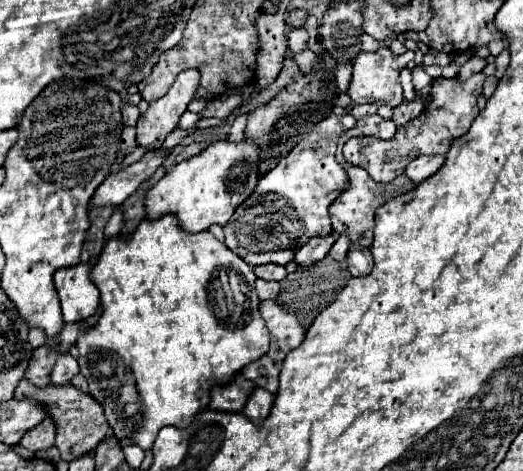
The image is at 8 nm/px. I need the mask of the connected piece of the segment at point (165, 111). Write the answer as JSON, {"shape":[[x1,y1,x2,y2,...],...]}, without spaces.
{"shape":[[189,68,181,72,169,92,151,102,147,112,137,122,137,142,149,150,157,150,165,136,177,126,179,116,187,110,199,88,199,70]]}

